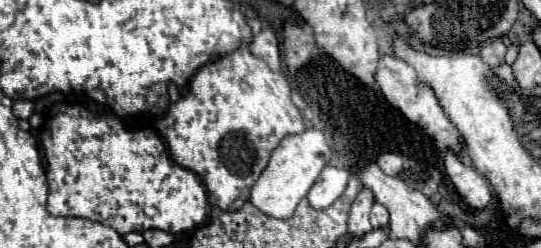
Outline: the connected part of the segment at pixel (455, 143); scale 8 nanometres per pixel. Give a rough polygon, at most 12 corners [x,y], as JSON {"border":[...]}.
{"border":[[381,56],[377,84],[393,108],[459,152],[463,138],[433,90],[395,56]]}

